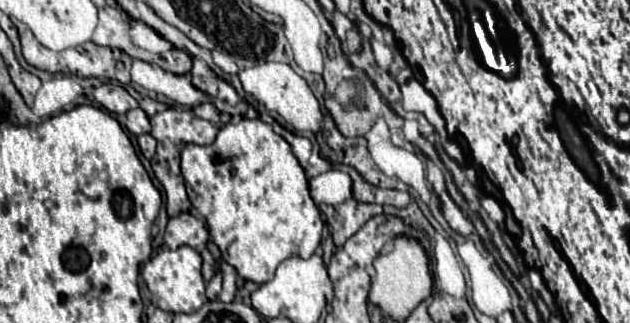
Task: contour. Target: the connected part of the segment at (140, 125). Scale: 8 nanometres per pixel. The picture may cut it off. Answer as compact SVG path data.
M135 108L135 110L129 110L127 112L127 130L135 136L139 134L147 134L151 130L151 122L149 122L149 116L141 110L141 108Z

